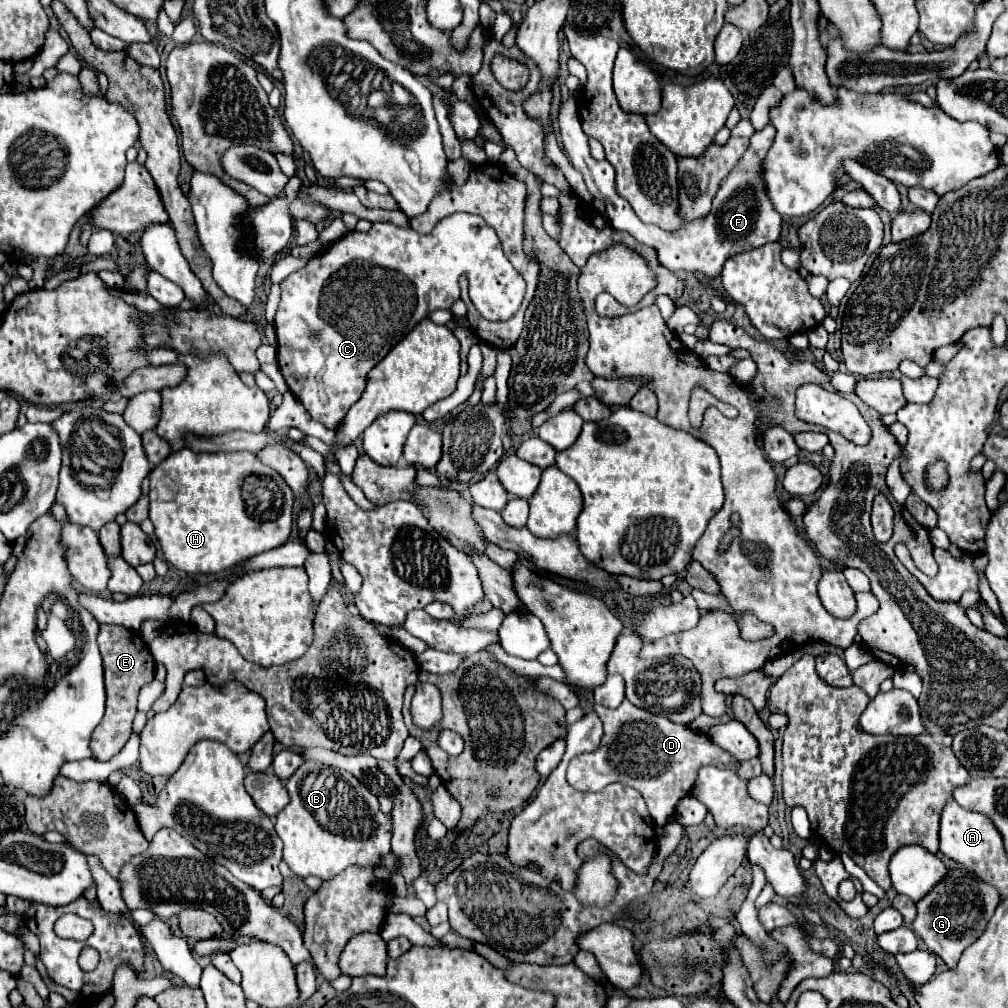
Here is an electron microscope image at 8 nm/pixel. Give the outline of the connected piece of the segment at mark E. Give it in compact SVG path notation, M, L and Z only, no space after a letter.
M100 625L98 635L100 653L104 659L104 679L106 679L106 713L92 731L90 747L94 755L100 761L112 759L112 755L118 755L124 747L124 739L130 739L132 719L136 715L136 699L142 685L150 683L154 679L154 659L150 655L150 673L148 673L148 645L140 639L136 631L128 631L126 627L116 625Z

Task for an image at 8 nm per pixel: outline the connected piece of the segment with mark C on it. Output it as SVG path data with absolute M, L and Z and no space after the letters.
M454 213L450 217L445 217L436 225L430 235L420 235L412 227L396 227L396 225L390 225L390 223L374 223L368 233L352 231L346 237L342 237L340 241L332 243L322 255L314 257L304 269L288 275L280 283L280 287L282 287L282 301L278 305L276 319L274 319L277 336L276 359L278 359L278 367L280 367L282 375L284 375L290 391L306 407L306 411L310 413L312 419L316 419L318 423L322 423L328 429L338 429L338 425L342 423L342 419L348 413L348 409L352 407L352 403L356 403L356 399L360 399L360 395L364 393L368 371L372 371L372 367L376 367L376 363L380 363L388 355L388 351L396 343L400 343L414 329L416 323L426 319L436 309L450 309L452 303L460 299L460 276L465 275L470 279L470 299L472 299L472 303L476 305L476 309L480 311L480 315L484 319L488 319L488 321L506 321L506 319L510 319L518 311L518 307L522 303L522 297L524 297L524 291L526 291L526 283L520 277L520 273L512 267L512 263L508 263L506 255L502 253L498 235L492 231L492 227L488 227L488 225L484 227L484 225L486 223L478 215L470 215L470 213Z

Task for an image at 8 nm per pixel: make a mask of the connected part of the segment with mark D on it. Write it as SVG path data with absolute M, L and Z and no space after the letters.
M626 699L610 717L606 715L602 723L604 737L600 749L572 759L568 767L568 783L578 791L600 791L608 783L620 781L644 797L650 817L660 827L672 819L676 803L690 793L700 767L714 765L738 771L738 761L732 759L728 751L716 747L706 735L692 731L686 725L676 725L662 715L638 709Z

